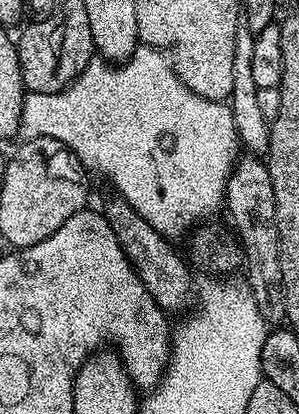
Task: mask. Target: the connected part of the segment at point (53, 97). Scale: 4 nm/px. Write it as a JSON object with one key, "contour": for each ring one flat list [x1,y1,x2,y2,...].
{"contour":[[143,44,137,45,136,50,132,53,132,57,123,64,116,65,107,60,93,60,89,62,88,67,65,90,50,92,49,94,25,93,20,116,19,133,21,135,24,134,23,137,25,139,53,138,61,142,63,146,67,146,75,154,85,171,92,173,93,170,94,173,101,174,116,189,113,191,119,197,124,198,131,208,138,212,142,220,146,220,146,223,152,225,158,233,164,235,168,240,176,240,174,238,178,237,179,234,186,233,185,235,187,235,197,224,208,220,208,217,219,206,221,209,225,205,224,193,228,187,228,178,232,175,232,167,235,166,238,157,238,139,236,137,236,129,234,128,234,116,232,115,231,105,227,101,215,102,214,100,206,100,202,96,190,92,190,88,186,88,186,84,182,84,182,80,176,77,172,63,168,61,167,57,157,47]]}

